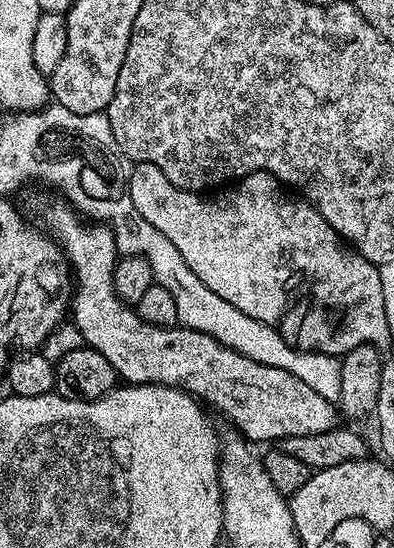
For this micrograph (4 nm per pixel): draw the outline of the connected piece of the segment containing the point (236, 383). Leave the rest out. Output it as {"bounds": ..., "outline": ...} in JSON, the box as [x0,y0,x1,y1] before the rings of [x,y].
{"bounds":[43,198,337,442],"outline":[[[54,198],[43,208],[43,220],[46,231],[57,241],[60,248],[63,249],[67,263],[73,269],[73,299],[69,305],[70,319],[75,319],[75,328],[83,335],[82,343],[88,348],[97,350],[101,354],[105,354],[105,359],[109,362],[109,366],[113,366],[116,377],[120,381],[126,382],[128,385],[134,386],[137,384],[164,384],[167,388],[181,388],[185,392],[190,392],[192,396],[203,401],[206,405],[212,404],[225,419],[231,423],[230,427],[238,432],[244,440],[248,442],[256,442],[255,440],[272,440],[278,442],[284,440],[286,436],[304,436],[305,434],[321,434],[325,430],[336,427],[337,408],[332,401],[325,399],[317,394],[317,390],[313,390],[313,386],[305,386],[305,382],[301,382],[301,378],[297,378],[293,374],[289,374],[289,370],[281,370],[277,366],[265,366],[261,362],[253,362],[253,358],[245,358],[245,354],[241,354],[237,350],[227,348],[221,342],[217,342],[217,338],[213,338],[204,332],[198,332],[192,328],[184,328],[176,326],[174,328],[158,328],[149,322],[145,322],[138,314],[136,314],[134,307],[123,301],[123,299],[116,294],[113,286],[113,270],[115,269],[115,262],[117,253],[115,251],[115,235],[111,233],[110,228],[102,222],[92,222],[90,219],[84,218],[76,209],[72,208],[70,204],[64,202],[62,199]]]}

